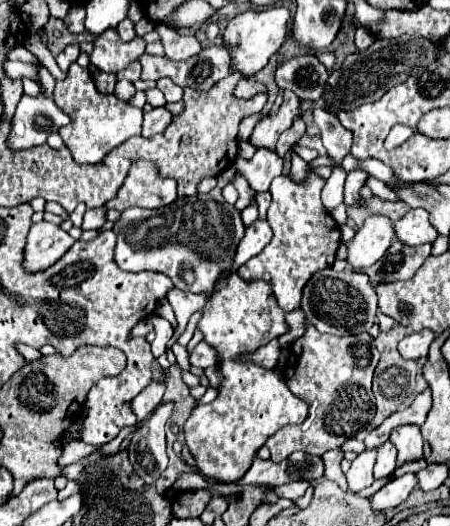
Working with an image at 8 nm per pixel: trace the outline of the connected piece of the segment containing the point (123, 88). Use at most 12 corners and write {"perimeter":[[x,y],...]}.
{"perimeter":[[119,80],[115,96],[123,102],[135,94],[135,88],[127,80]]}

